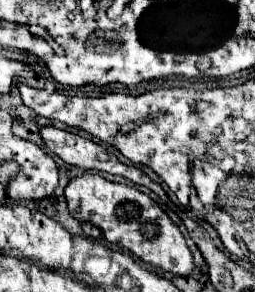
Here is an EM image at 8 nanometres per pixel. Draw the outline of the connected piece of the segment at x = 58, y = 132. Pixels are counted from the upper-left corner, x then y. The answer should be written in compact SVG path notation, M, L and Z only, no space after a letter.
M42 127L42 129L40 129L40 137L42 137L44 145L46 145L54 155L58 155L64 163L76 165L76 167L82 167L82 169L96 169L96 171L104 171L104 173L112 173L112 175L126 177L128 181L132 181L132 183L136 183L136 185L146 185L148 189L152 189L154 193L158 193L164 203L168 203L168 197L166 197L166 193L162 191L162 187L160 187L158 183L154 183L154 181L152 181L146 173L142 173L138 167L120 163L116 155L110 155L102 145L94 143L92 139L86 139L86 137L80 137L80 135L76 135L76 133L64 131L64 129L56 129L56 127Z

